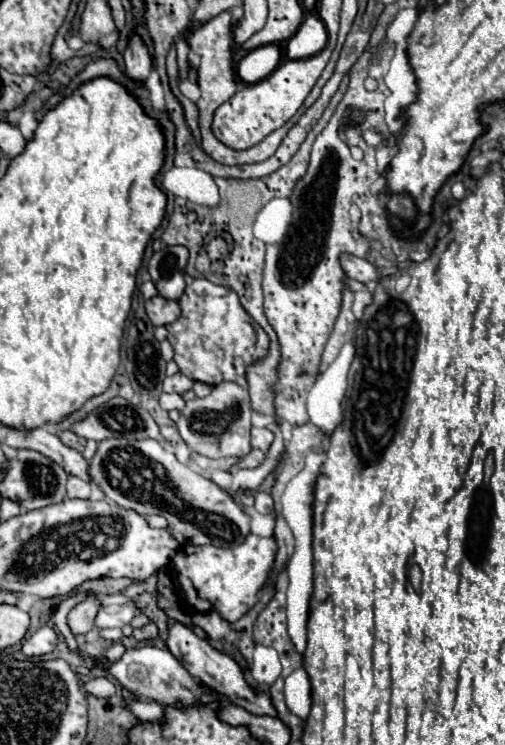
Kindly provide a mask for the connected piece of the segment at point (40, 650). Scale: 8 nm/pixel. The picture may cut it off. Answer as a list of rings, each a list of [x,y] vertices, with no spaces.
[[[42,625],[34,635],[30,635],[24,641],[22,653],[26,657],[38,657],[38,655],[50,653],[56,645],[58,645],[58,635],[56,635],[54,627],[52,625]]]

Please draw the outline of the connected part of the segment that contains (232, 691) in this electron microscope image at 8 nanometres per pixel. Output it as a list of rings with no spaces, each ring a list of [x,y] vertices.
[[[172,621],[172,623],[170,623],[170,629],[168,629],[166,647],[170,649],[170,653],[182,663],[182,667],[184,667],[194,679],[198,677],[204,685],[208,685],[208,687],[216,689],[218,693],[230,697],[230,701],[232,701],[234,705],[246,709],[246,711],[252,713],[252,715],[270,715],[270,717],[276,717],[276,707],[274,707],[270,695],[268,695],[266,691],[256,691],[256,689],[244,679],[242,669],[238,667],[238,663],[236,663],[230,655],[214,649],[206,639],[194,635],[194,631],[190,631],[188,627]]]

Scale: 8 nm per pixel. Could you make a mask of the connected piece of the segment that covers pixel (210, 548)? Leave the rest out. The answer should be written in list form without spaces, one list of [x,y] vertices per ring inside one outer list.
[[[248,535],[244,543],[234,547],[214,547],[214,545],[182,545],[170,563],[176,583],[182,591],[186,605],[192,611],[208,613],[216,611],[224,621],[236,623],[248,609],[254,607],[256,595],[268,579],[274,563],[276,543],[274,539]]]

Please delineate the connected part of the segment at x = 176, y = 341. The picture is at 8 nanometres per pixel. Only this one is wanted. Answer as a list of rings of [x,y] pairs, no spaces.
[[[204,277],[194,279],[178,299],[182,315],[170,323],[168,341],[174,347],[174,361],[182,375],[192,381],[220,385],[222,381],[238,383],[246,377],[246,369],[256,363],[256,331],[252,317],[246,313],[238,297],[230,297],[232,289],[216,285]]]

